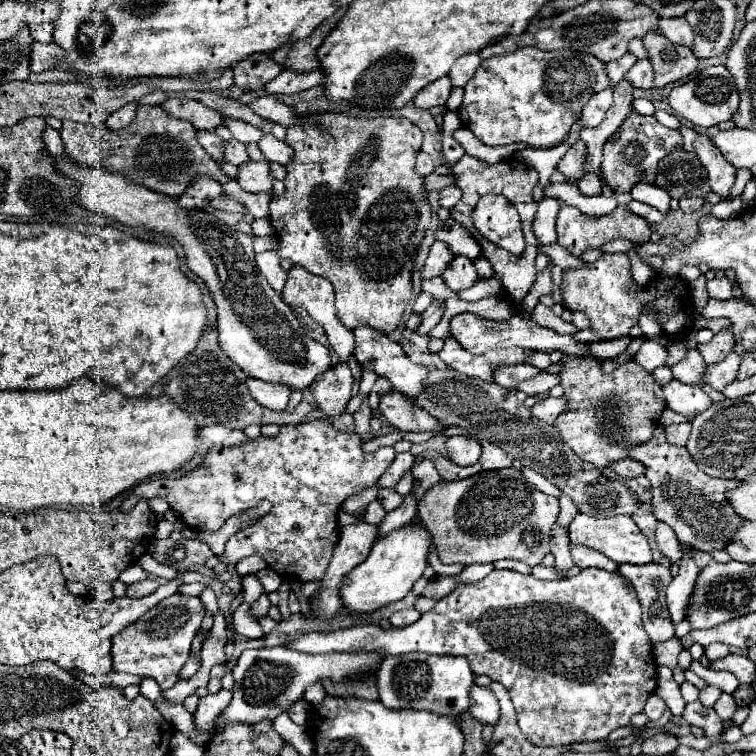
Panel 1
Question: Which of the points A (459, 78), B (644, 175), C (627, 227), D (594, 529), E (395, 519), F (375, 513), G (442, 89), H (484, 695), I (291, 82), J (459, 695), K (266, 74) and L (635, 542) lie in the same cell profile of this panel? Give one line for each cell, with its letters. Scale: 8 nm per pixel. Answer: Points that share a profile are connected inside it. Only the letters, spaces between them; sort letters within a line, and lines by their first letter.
A
B
C
D L
E
F
G
H
I
J
K

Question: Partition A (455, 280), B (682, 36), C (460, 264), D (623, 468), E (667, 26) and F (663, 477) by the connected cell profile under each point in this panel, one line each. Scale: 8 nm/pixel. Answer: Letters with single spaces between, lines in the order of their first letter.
A C
B E
D
F

